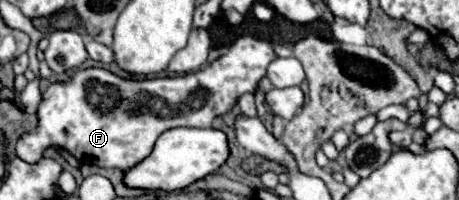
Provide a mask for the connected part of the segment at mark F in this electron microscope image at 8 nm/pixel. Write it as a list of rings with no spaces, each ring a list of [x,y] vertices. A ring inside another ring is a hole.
[[[244,35],[234,41],[224,57],[198,73],[132,81],[98,67],[78,69],[66,83],[52,83],[42,93],[38,129],[20,137],[16,153],[26,163],[38,163],[48,147],[62,147],[80,163],[130,169],[148,157],[164,131],[174,127],[208,129],[214,117],[232,109],[240,93],[256,91],[258,81],[266,75],[266,67],[274,59],[270,41]]]

